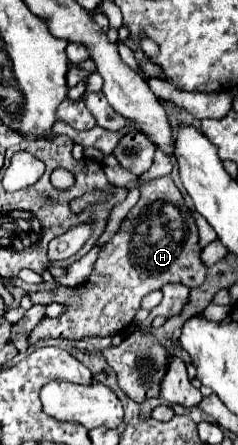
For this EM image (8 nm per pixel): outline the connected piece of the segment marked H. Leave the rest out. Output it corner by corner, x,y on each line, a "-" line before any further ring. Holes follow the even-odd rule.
173,185
171,191
145,191
147,199
137,201
129,211
115,237
99,251
91,275
77,287
55,287
51,291
31,293
37,303
61,303
65,313
57,319
41,319
29,335
29,345
41,339
83,339
83,337
113,337
133,323
141,299
161,289
165,283
181,281
187,287
199,287
205,281
207,267
201,263
199,233
193,213
189,213
181,191
-
173,203
175,207
155,207

